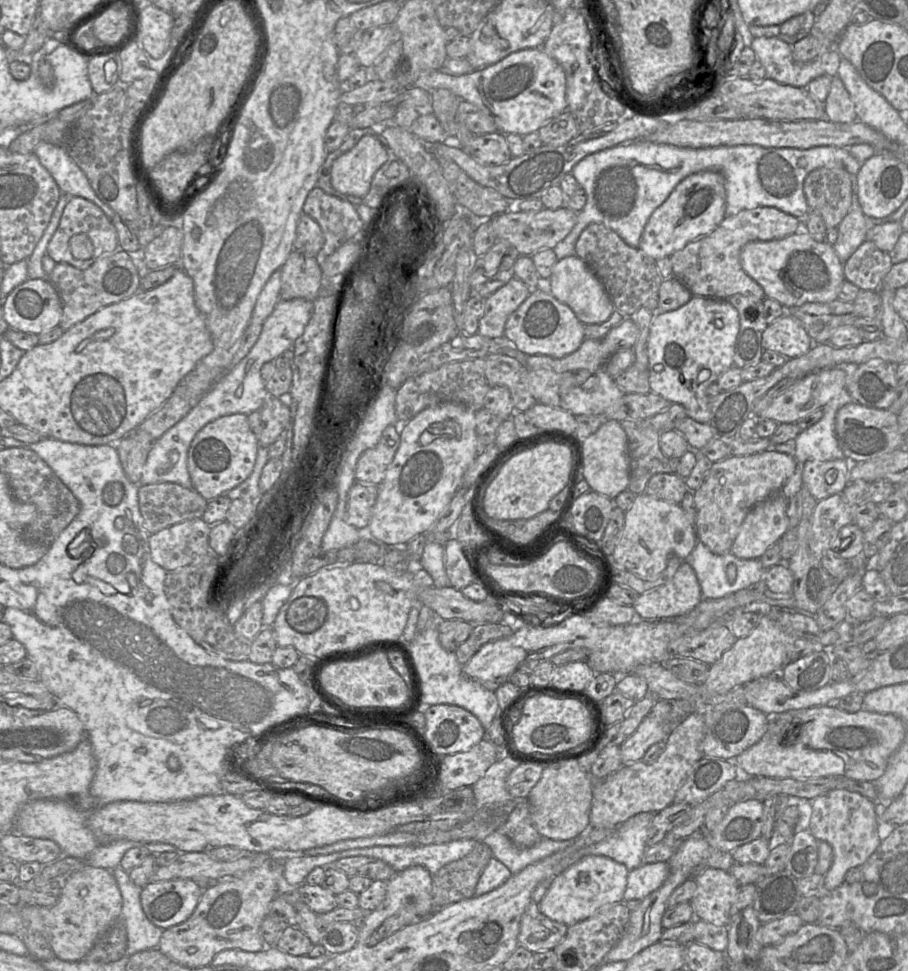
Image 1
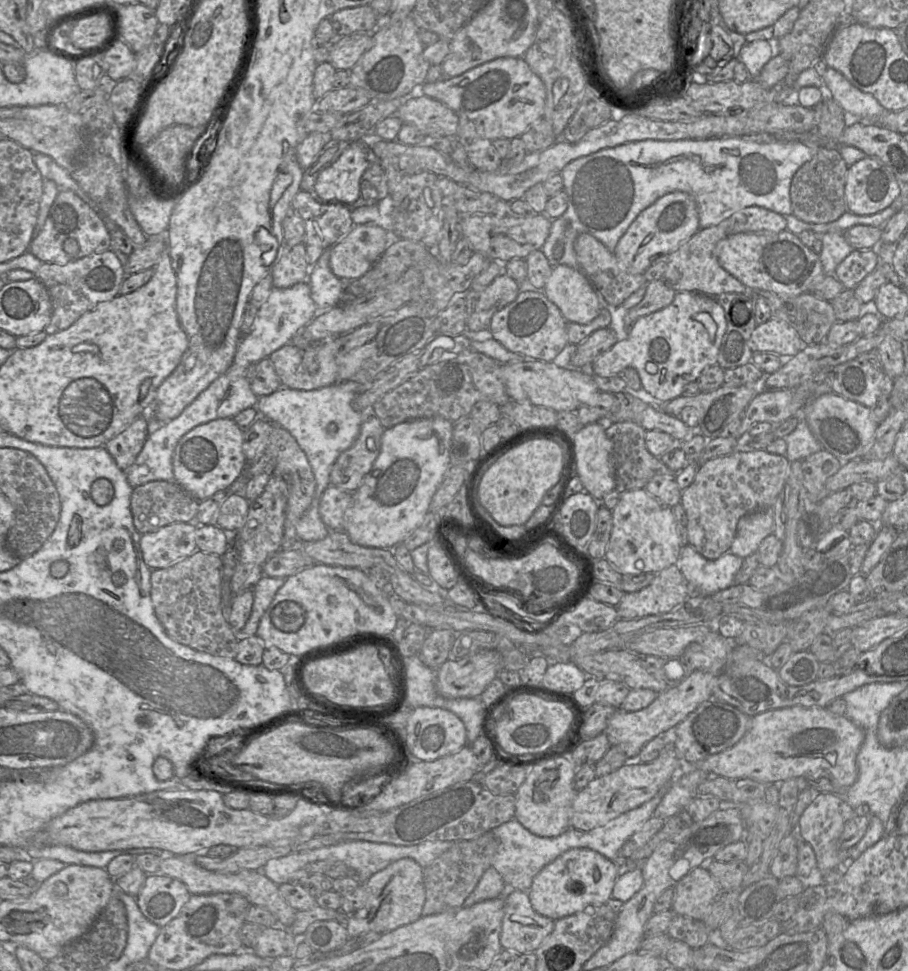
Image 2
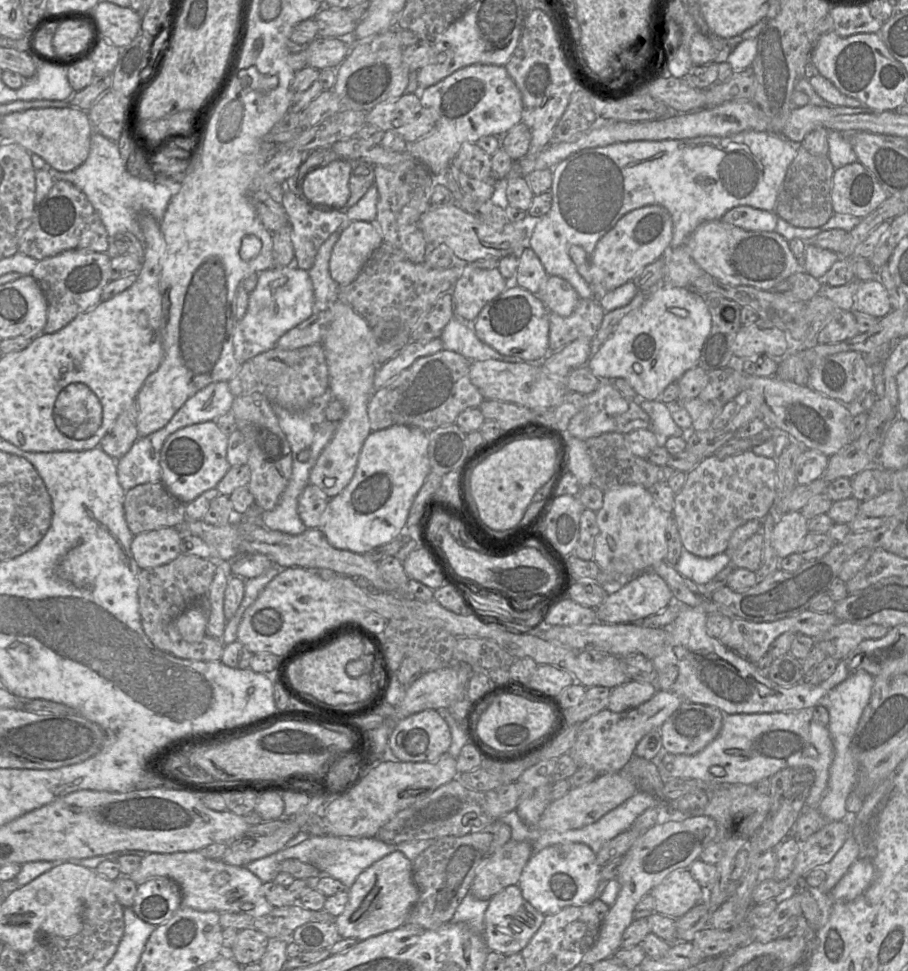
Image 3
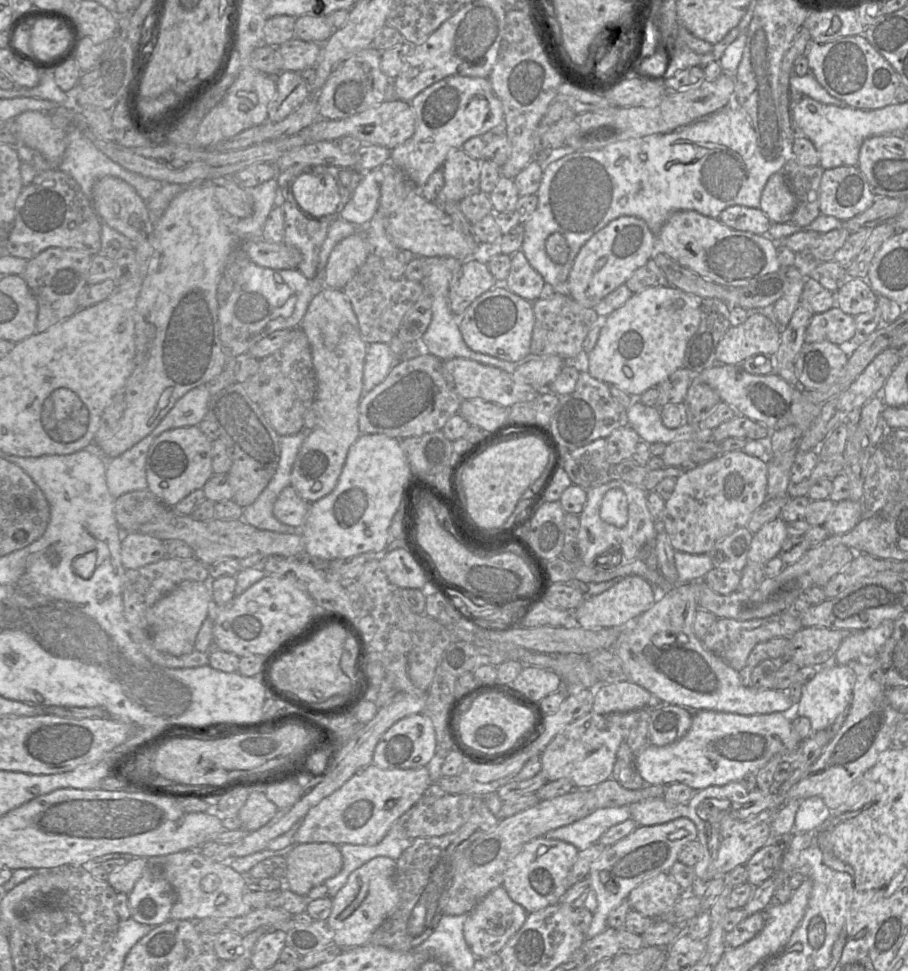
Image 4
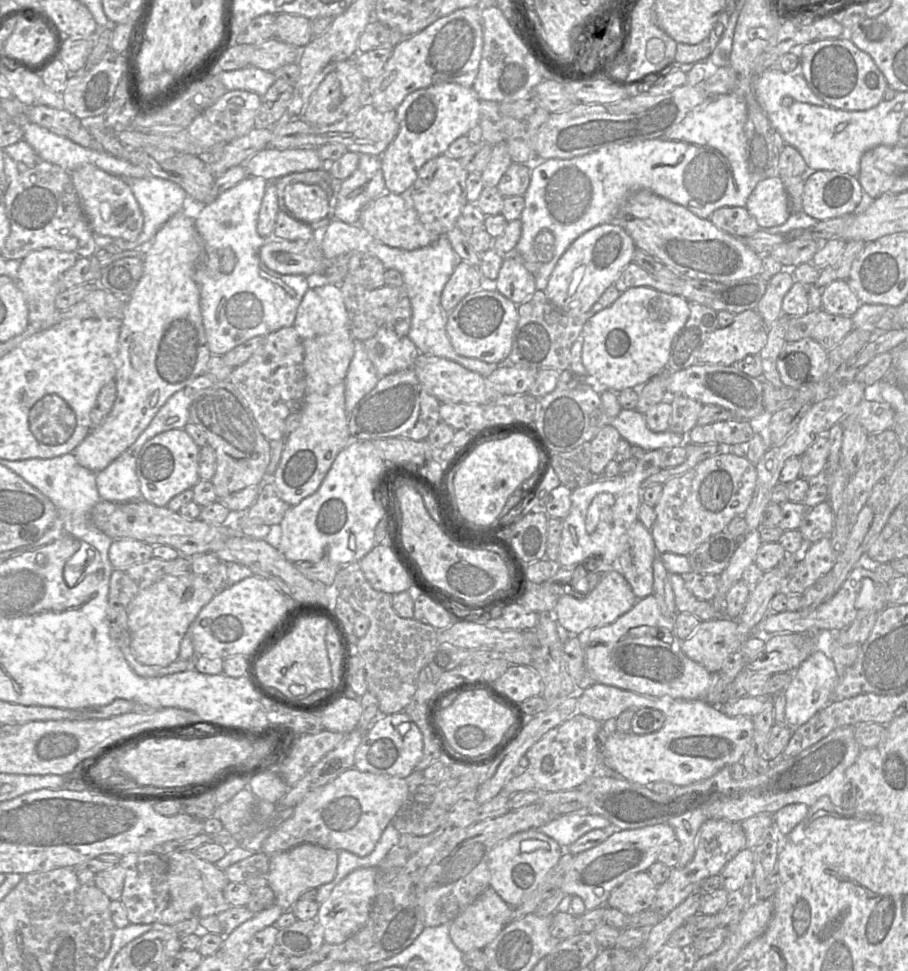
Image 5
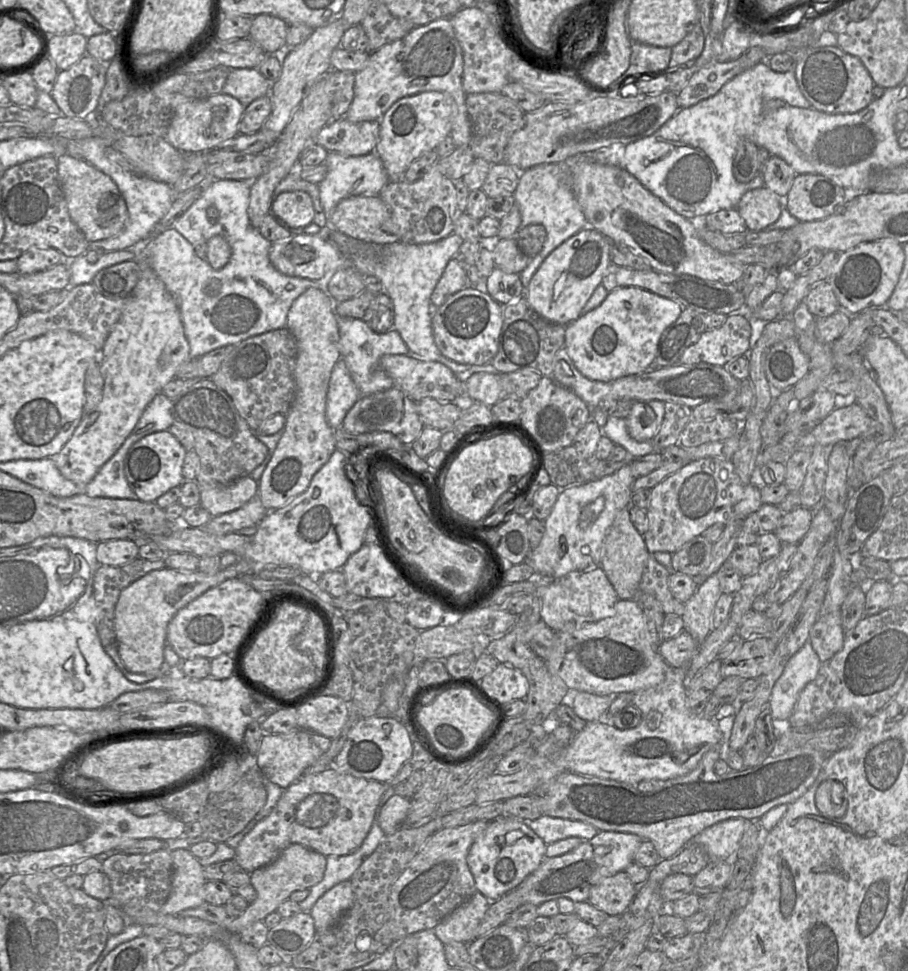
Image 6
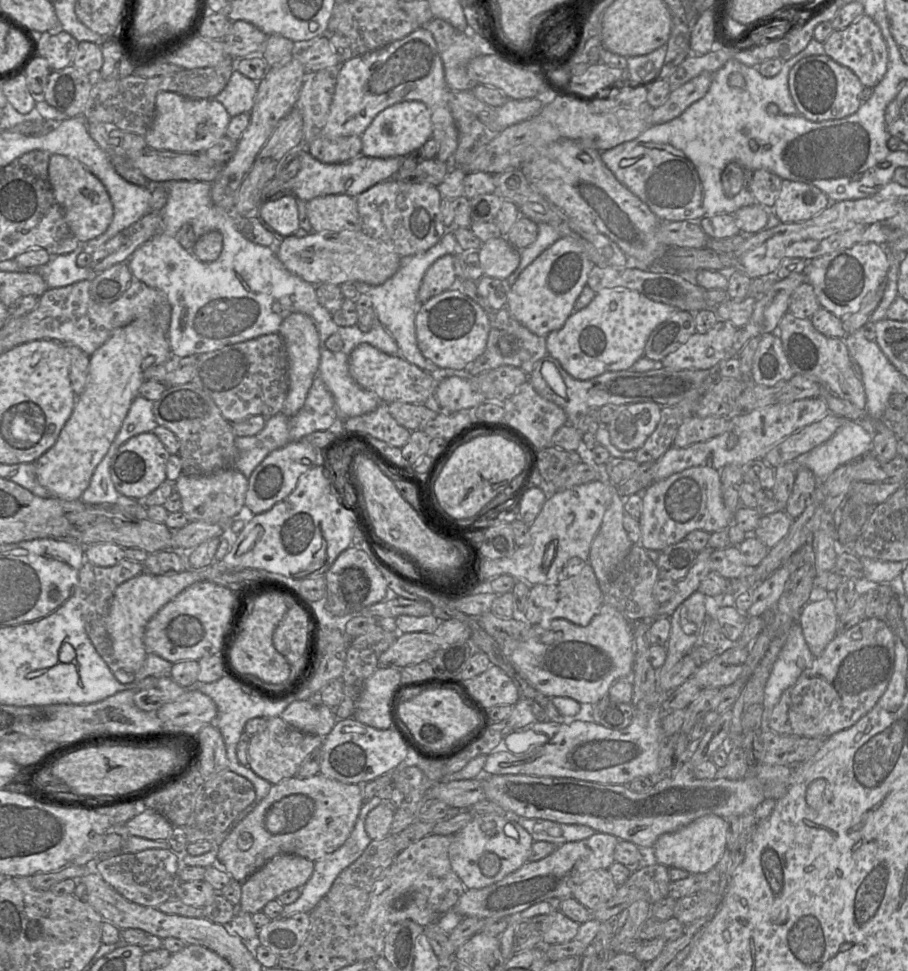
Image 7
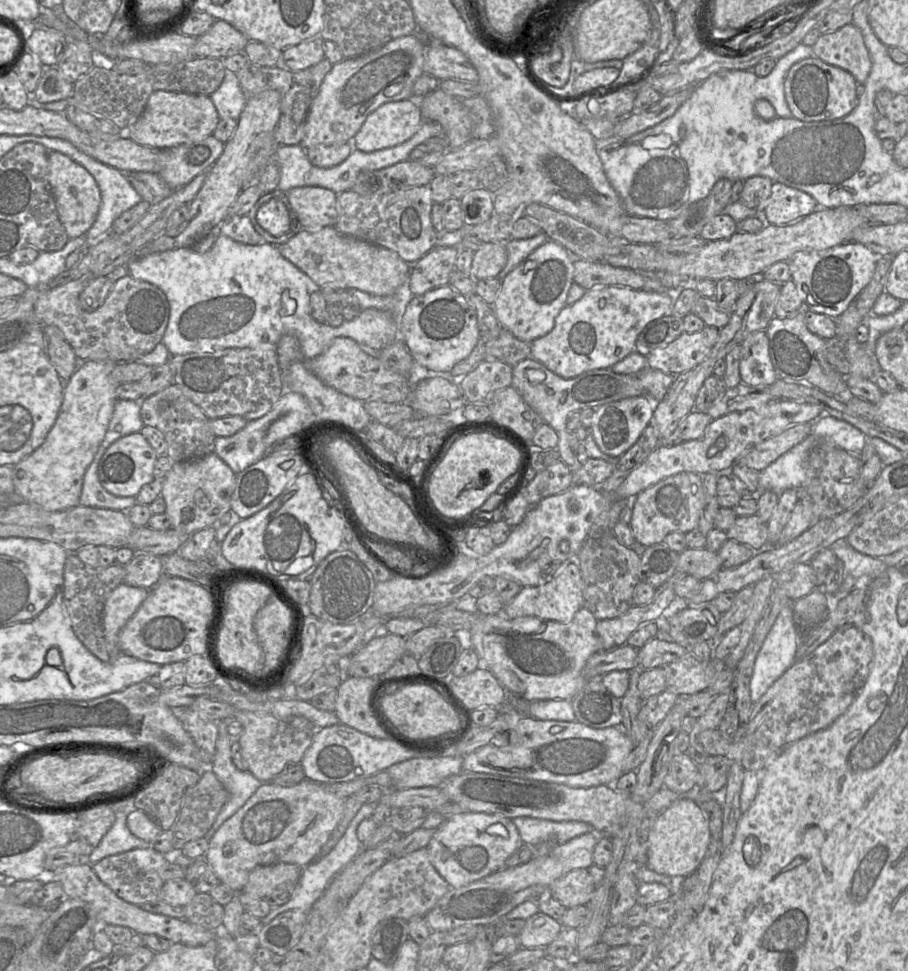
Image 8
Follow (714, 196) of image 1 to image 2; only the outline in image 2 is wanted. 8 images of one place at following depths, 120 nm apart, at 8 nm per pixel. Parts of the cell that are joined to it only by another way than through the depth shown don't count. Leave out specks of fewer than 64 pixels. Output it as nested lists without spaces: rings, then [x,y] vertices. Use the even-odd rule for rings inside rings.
[[[671,192],[660,197],[636,217],[619,239],[613,253],[621,270],[630,274],[643,274],[651,264],[665,259],[699,229],[695,199],[685,192]]]

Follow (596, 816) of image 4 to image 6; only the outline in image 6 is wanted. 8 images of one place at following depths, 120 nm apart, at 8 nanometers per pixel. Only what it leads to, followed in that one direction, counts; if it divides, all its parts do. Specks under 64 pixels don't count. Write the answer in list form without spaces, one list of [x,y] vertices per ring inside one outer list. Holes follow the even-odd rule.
[[[548,815],[525,822],[546,844],[570,837],[579,837],[588,841],[599,833],[598,828],[589,823]]]

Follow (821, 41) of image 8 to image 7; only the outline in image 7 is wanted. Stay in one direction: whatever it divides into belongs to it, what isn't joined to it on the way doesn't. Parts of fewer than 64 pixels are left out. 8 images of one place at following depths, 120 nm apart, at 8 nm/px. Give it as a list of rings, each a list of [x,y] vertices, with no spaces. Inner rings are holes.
[[[866,14],[848,27],[842,30],[834,30],[823,42],[823,45],[825,54],[853,71],[864,86],[876,86],[886,74],[888,66],[887,44],[879,26]]]

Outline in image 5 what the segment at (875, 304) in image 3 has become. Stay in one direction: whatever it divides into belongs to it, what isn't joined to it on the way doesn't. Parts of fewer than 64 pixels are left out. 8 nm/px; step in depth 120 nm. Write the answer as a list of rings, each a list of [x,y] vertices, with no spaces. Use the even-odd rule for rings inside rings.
[[[835,280],[822,288],[821,308],[830,314],[852,317],[861,305],[847,280]]]

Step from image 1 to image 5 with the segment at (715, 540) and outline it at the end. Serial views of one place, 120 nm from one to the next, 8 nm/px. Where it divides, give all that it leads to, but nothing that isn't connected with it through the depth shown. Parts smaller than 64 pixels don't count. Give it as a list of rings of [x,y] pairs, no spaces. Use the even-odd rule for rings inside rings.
[[[733,453],[707,458],[688,472],[666,481],[662,484],[662,494],[654,506],[656,520],[650,529],[657,554],[669,552],[688,556],[707,539],[722,533],[729,522],[744,514],[751,503],[756,482],[756,466],[746,457]]]

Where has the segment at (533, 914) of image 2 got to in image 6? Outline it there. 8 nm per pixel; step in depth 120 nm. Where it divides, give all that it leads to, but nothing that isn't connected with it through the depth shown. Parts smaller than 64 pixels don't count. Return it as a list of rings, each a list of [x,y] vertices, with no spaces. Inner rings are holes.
[[[476,892],[435,926],[433,932],[444,944],[469,944],[476,939],[475,930],[490,904],[487,897]]]

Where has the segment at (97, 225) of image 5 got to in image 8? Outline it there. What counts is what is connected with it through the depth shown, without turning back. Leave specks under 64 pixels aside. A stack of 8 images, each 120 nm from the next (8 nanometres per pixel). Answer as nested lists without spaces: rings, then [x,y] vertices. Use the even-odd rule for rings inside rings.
[[[57,151],[48,152],[48,170],[58,216],[68,237],[85,236],[95,222],[101,204],[100,190],[94,177],[82,165]]]

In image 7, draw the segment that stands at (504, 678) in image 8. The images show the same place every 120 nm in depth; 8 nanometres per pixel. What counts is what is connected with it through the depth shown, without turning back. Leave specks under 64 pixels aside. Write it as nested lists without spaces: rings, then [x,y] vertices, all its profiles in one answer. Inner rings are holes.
[[[602,604],[586,625],[556,618],[531,625],[526,637],[508,649],[508,661],[533,688],[548,697],[598,702],[619,678],[630,678],[634,664],[633,623],[617,609]]]

